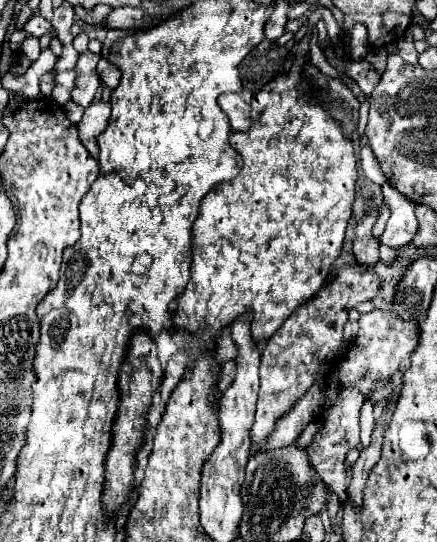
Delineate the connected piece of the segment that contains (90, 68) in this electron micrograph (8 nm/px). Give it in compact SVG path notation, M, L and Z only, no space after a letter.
M89 50L83 52L77 60L75 72L77 72L77 80L75 80L75 90L71 94L71 98L81 104L81 106L89 106L97 88L101 86L99 74L97 74L97 62L99 62L99 54L91 54Z

